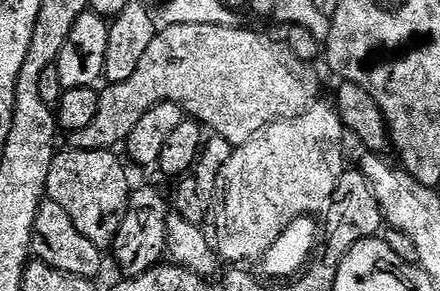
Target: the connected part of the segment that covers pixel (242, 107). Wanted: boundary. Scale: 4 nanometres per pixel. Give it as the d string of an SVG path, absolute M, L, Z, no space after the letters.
M168 24L156 33L154 42L142 58L142 66L134 70L126 82L108 84L100 92L98 114L90 126L75 133L76 148L82 150L119 149L130 138L130 130L138 126L145 114L150 114L154 106L174 102L183 108L191 119L199 122L205 129L221 136L233 146L250 142L262 129L273 124L275 120L289 120L292 116L301 116L308 108L321 99L320 80L311 63L296 57L283 39L271 40L260 32L251 32L245 26L186 26L185 24Z

